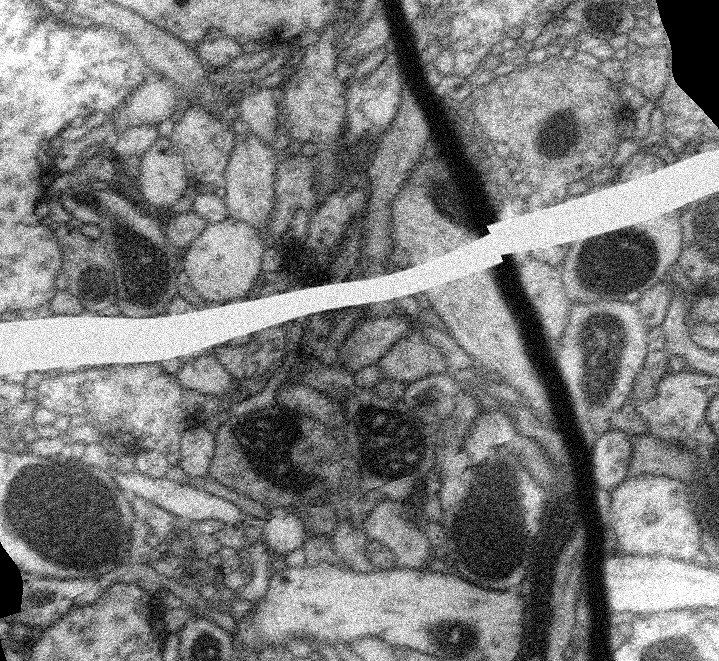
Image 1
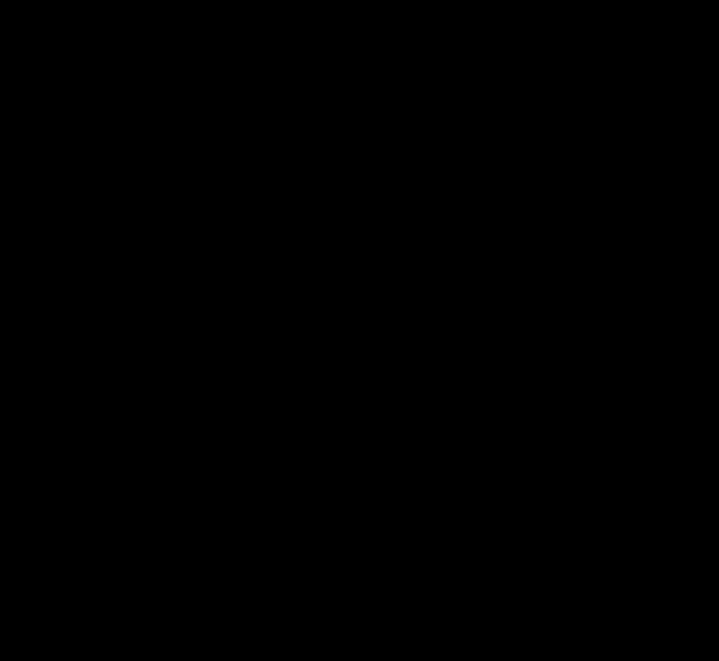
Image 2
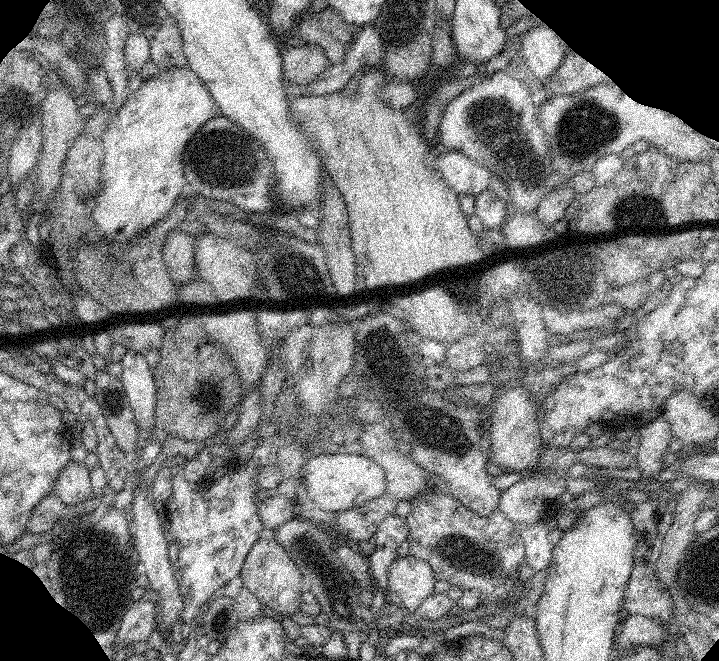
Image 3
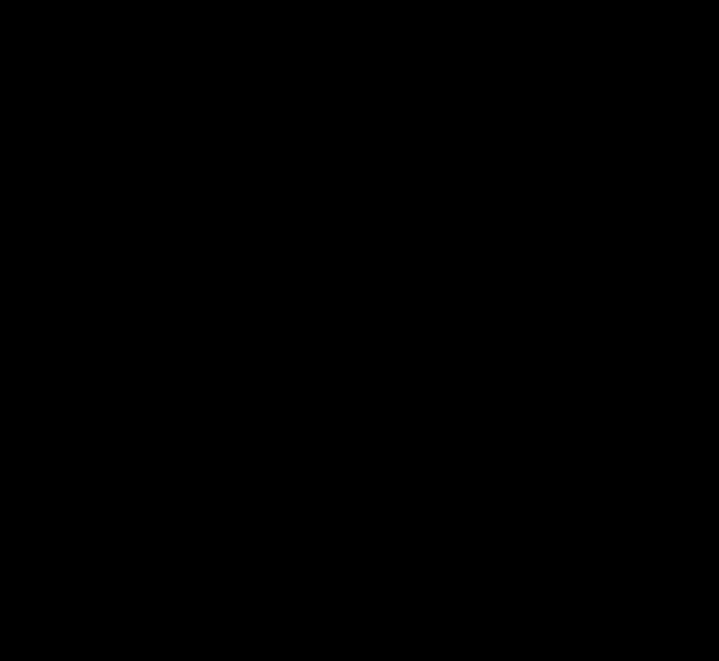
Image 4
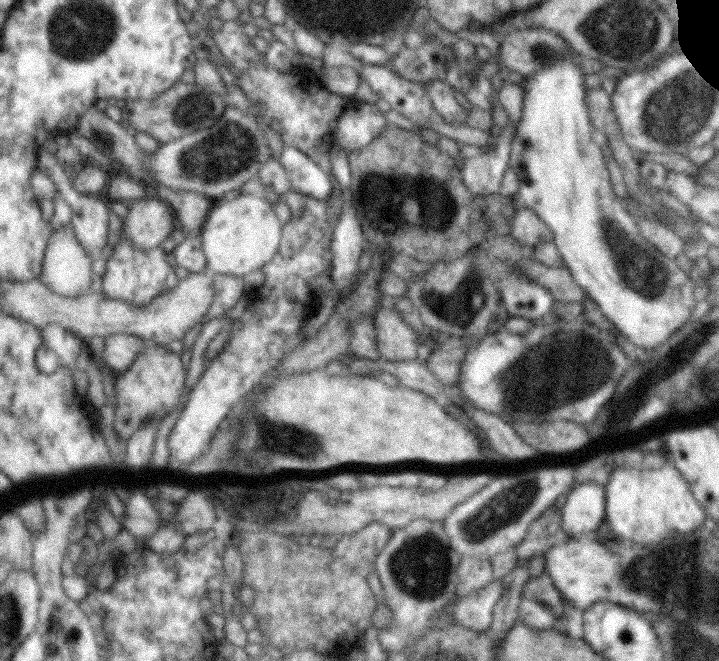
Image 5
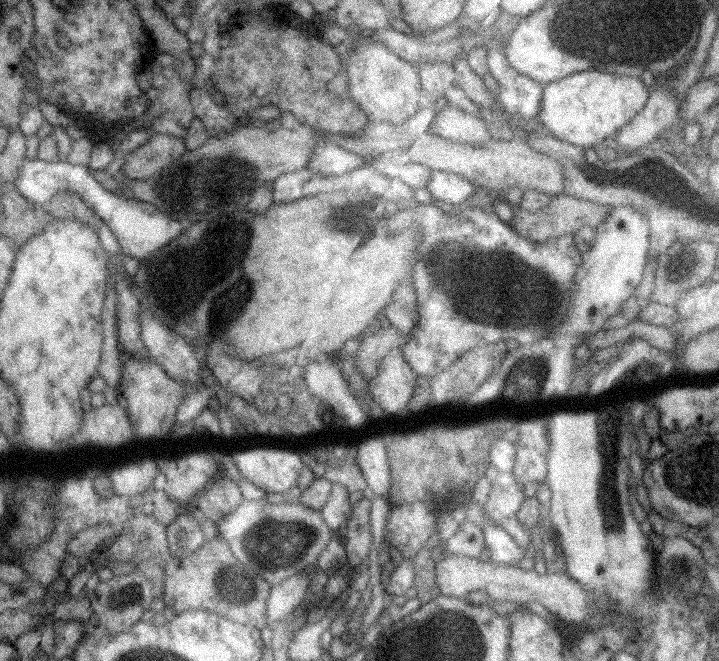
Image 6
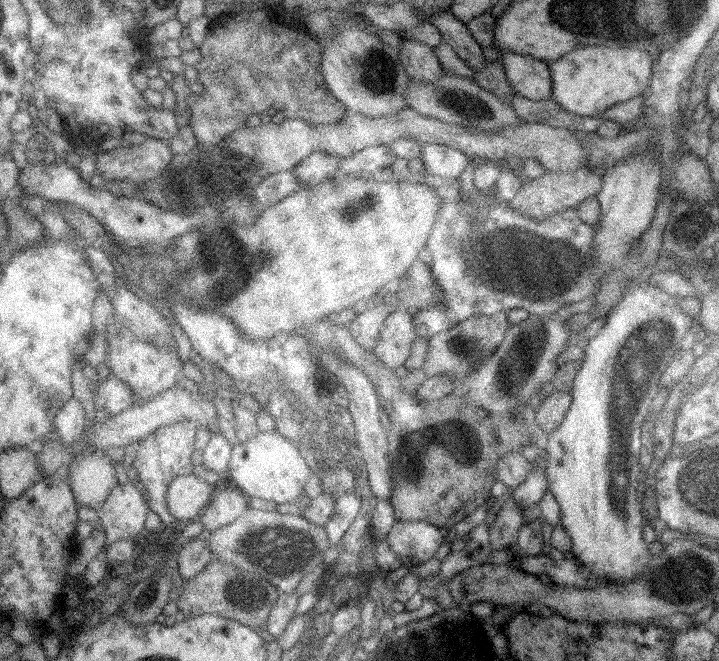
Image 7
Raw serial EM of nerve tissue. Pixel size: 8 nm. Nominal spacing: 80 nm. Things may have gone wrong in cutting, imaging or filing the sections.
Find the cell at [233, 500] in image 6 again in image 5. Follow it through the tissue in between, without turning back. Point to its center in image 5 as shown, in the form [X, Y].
[191, 208]

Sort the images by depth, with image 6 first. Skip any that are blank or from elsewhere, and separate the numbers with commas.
6, 7, 5, 1, 3

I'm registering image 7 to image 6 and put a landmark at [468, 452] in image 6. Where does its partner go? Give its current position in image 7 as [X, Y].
[478, 472]

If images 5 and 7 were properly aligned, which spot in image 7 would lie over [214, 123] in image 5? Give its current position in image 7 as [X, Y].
[266, 577]

